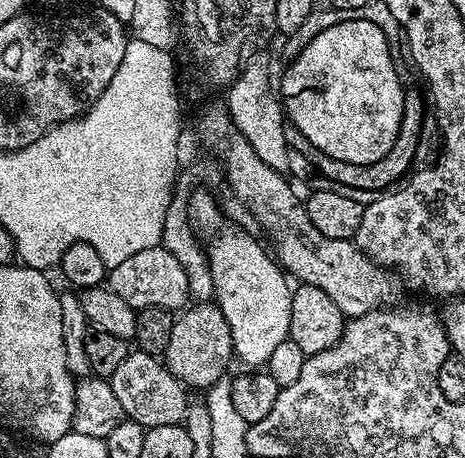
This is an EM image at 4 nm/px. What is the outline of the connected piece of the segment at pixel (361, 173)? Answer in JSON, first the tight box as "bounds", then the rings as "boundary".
{"bounds":[297,87,426,194],"boundary":[[[407,87],[404,90],[404,114],[401,115],[401,126],[396,136],[396,142],[393,143],[392,150],[384,154],[378,162],[370,164],[356,164],[341,162],[336,158],[329,158],[322,150],[317,150],[310,142],[301,148],[297,153],[307,159],[324,177],[328,178],[329,183],[339,187],[354,190],[356,188],[369,194],[378,194],[399,182],[403,176],[410,171],[417,159],[419,138],[422,136],[423,122],[425,120],[426,98],[423,91],[418,87]]]}

